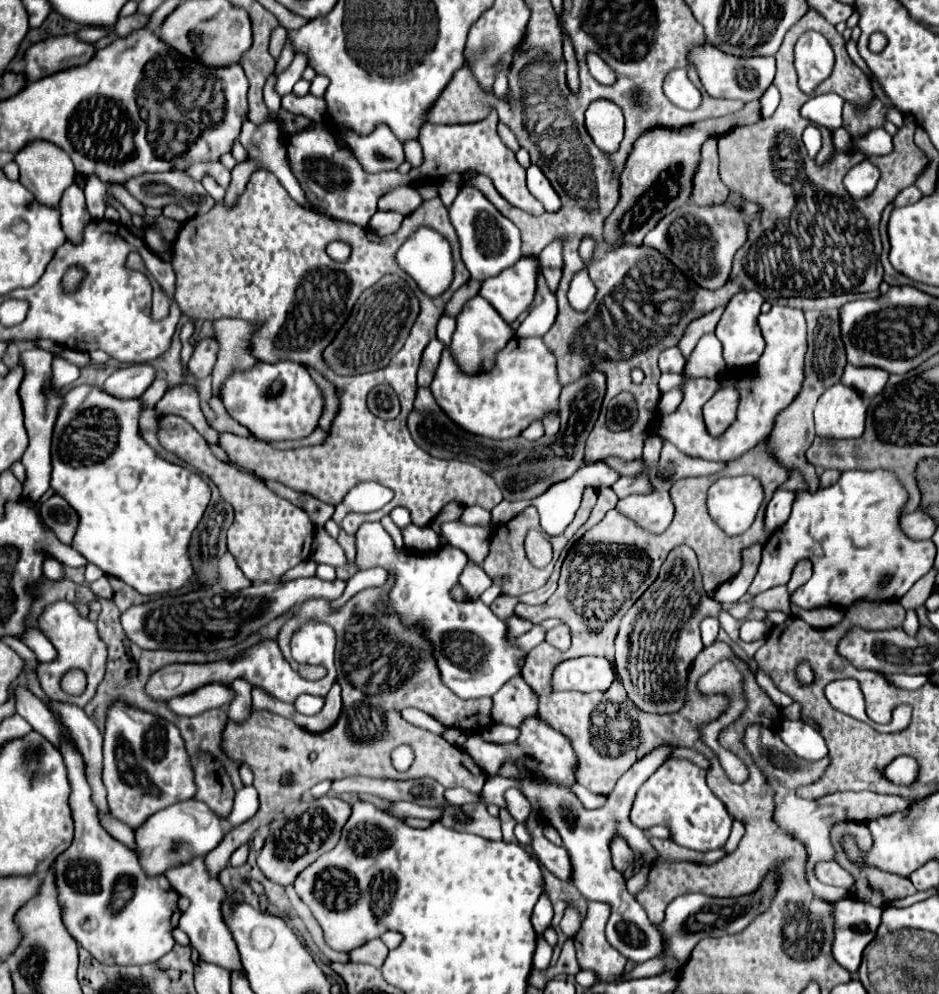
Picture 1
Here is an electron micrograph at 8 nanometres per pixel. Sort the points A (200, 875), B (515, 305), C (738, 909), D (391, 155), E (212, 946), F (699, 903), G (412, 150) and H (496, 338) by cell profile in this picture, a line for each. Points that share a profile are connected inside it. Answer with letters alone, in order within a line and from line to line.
A E
B
C F
D
G
H

